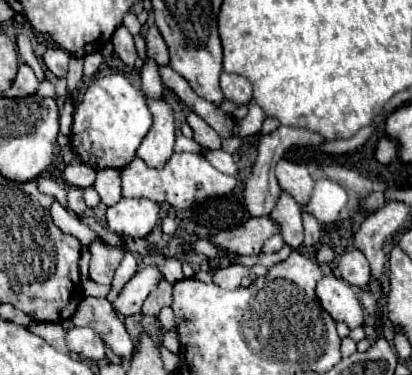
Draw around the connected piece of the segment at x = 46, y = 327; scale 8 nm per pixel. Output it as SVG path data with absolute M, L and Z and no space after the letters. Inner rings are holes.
M44 322L44 324L34 324L34 326L30 326L30 330L34 332L34 334L38 334L40 338L44 338L50 346L54 346L56 350L64 350L66 348L66 340L64 340L64 330L62 330L62 326L58 324L58 322Z

